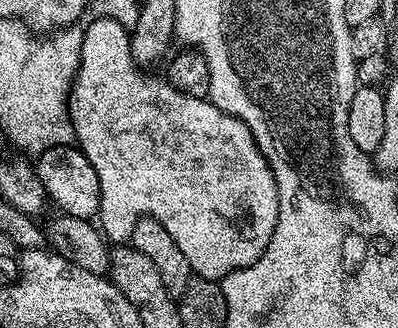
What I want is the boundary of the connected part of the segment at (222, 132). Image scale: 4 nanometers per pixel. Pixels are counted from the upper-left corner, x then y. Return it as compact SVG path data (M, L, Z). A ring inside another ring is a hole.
M95 19L83 31L83 44L81 45L81 57L78 59L79 68L73 82L69 87L69 110L71 124L75 129L75 143L79 150L85 153L89 165L97 172L97 181L101 185L101 201L99 202L98 226L102 234L112 244L123 245L130 240L137 221L141 218L149 218L157 221L177 241L177 249L185 253L185 261L189 261L192 272L200 279L213 279L221 281L229 273L238 271L241 267L248 267L253 261L265 253L269 241L273 237L273 229L277 229L277 217L279 216L279 190L277 181L273 177L273 169L267 164L267 156L261 153L261 149L255 143L253 133L237 117L217 109L207 99L189 97L168 83L166 78L159 79L155 73L148 73L140 67L131 55L131 36L128 28L123 28L115 19Z

